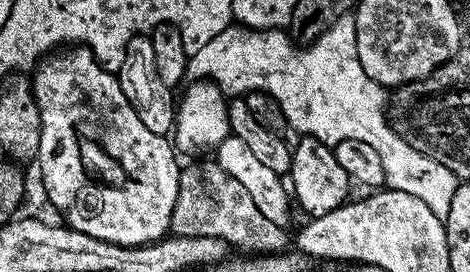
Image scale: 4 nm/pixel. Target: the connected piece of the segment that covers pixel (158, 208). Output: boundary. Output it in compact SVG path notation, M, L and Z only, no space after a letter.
M67 47L62 51L52 52L38 62L34 73L35 77L30 78L31 89L35 93L37 107L41 111L41 147L37 158L39 177L43 180L43 189L47 192L52 207L57 212L63 213L64 218L62 217L62 220L70 228L81 231L85 235L93 235L93 239L101 239L114 245L150 245L153 241L161 241L167 237L171 227L173 207L177 203L179 170L181 168L180 162L175 162L177 150L174 144L167 137L153 135L153 131L149 131L149 127L145 127L145 123L141 123L141 119L137 119L129 99L125 99L125 91L121 91L118 76L108 71L92 55L90 49L86 47Z

